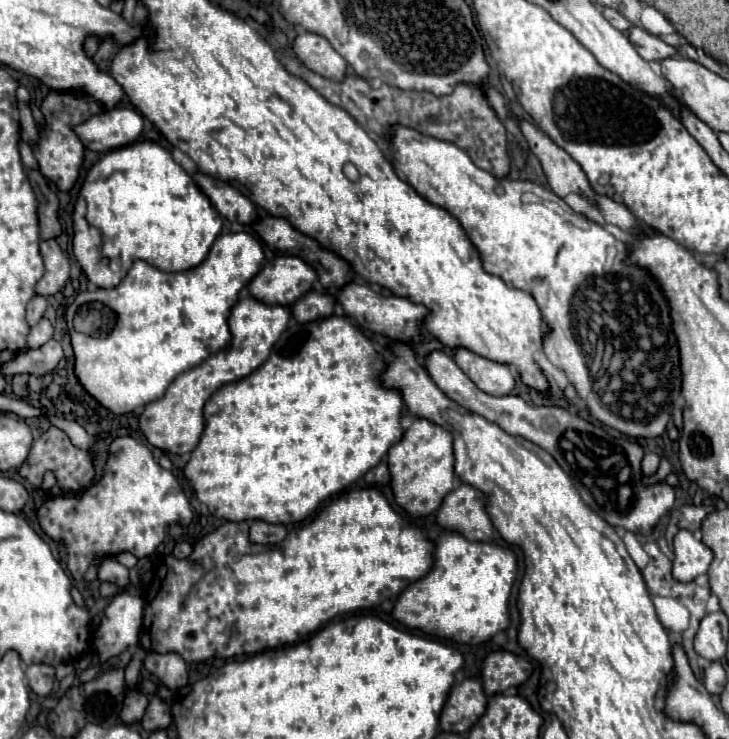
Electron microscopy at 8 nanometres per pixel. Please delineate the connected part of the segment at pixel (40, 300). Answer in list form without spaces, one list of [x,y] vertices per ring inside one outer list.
[[[34,296],[26,308],[26,322],[28,326],[34,326],[38,324],[38,320],[44,316],[46,312],[46,306],[48,306],[48,300],[44,296]]]

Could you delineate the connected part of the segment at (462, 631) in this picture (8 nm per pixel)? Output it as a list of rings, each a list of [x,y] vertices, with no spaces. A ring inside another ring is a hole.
[[[458,532],[436,540],[436,564],[424,580],[410,584],[398,598],[392,616],[408,626],[436,638],[448,638],[460,644],[484,644],[496,632],[510,624],[508,600],[516,580],[516,554],[510,548],[470,542]]]

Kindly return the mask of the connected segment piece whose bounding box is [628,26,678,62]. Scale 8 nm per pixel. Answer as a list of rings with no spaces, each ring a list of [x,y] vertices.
[[[632,26],[630,28],[630,42],[634,44],[634,48],[638,50],[638,54],[648,60],[648,62],[660,62],[664,58],[672,58],[678,54],[678,48],[676,46],[670,46],[666,44],[664,40],[660,40],[658,36],[652,36],[648,34],[646,30],[642,28],[636,28]]]

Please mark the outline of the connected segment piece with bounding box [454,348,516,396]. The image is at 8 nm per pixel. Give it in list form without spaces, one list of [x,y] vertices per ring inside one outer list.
[[[458,348],[454,356],[456,364],[462,368],[462,372],[484,392],[492,396],[506,396],[514,390],[516,380],[510,372],[508,364],[492,362],[488,358],[482,358],[466,348]]]

